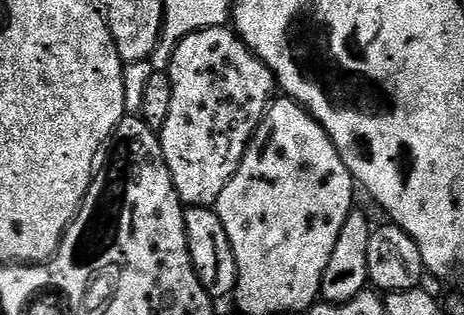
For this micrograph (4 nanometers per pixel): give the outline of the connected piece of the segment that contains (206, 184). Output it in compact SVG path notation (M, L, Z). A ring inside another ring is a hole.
M227 26L205 28L185 36L173 52L169 71L171 77L171 107L163 130L158 131L159 143L165 156L165 164L173 176L175 191L184 207L214 207L215 201L225 192L225 184L237 172L245 156L255 129L263 123L267 108L277 94L275 73L250 50L243 39Z

